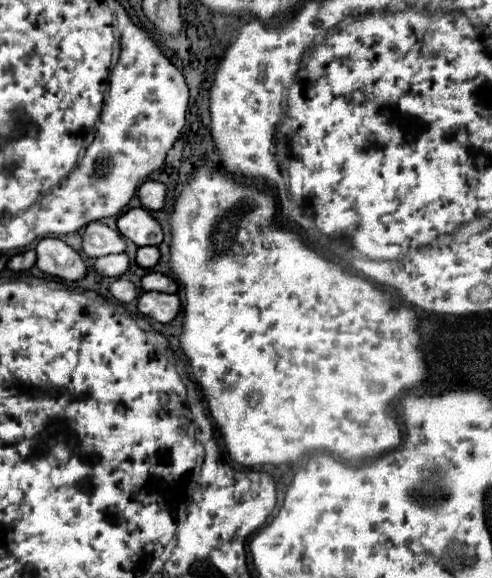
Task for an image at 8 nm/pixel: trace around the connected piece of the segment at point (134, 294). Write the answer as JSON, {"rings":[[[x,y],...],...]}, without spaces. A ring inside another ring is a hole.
{"rings":[[[118,278],[116,282],[110,284],[110,294],[112,294],[116,300],[128,304],[128,302],[134,302],[134,300],[140,296],[140,290],[138,290],[130,280]]]}

